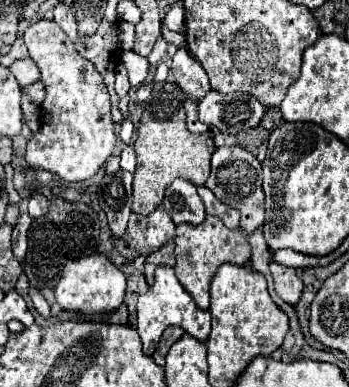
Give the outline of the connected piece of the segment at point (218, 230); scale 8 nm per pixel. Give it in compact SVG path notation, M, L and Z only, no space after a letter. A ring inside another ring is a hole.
M206 217L200 225L180 223L176 227L176 277L184 285L184 289L192 295L196 305L200 309L208 309L210 305L210 281L216 273L216 269L222 263L234 263L234 265L246 265L250 261L250 243L242 229L228 229L220 219Z

